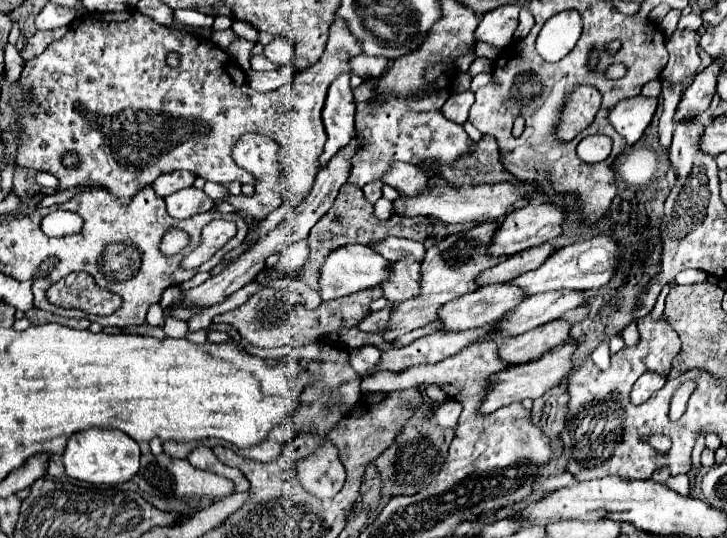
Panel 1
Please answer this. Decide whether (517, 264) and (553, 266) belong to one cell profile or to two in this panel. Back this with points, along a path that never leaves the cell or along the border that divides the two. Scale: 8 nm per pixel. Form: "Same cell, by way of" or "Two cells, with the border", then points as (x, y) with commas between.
Two cells, with the border (508, 282), (540, 267), (554, 251), (557, 251), (557, 247)

